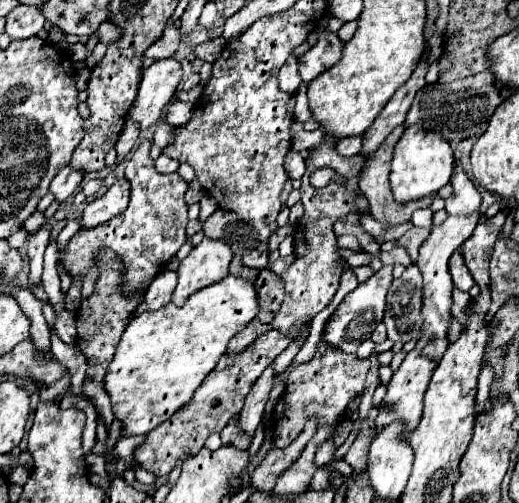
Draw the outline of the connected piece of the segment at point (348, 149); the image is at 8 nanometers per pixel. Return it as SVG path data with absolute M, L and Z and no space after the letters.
M359 135L359 137L345 137L343 141L337 143L337 151L341 155L345 155L345 157L361 153L361 147L363 147L363 135Z

